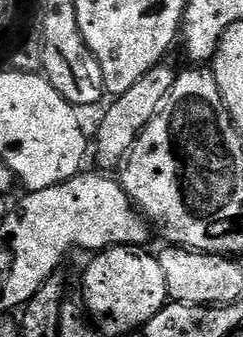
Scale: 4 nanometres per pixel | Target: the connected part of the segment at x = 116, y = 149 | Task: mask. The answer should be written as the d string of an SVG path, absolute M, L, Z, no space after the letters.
M159 64L154 66L144 76L140 76L140 80L136 80L136 84L132 84L132 88L128 88L128 92L117 95L113 99L114 102L106 110L106 115L102 118L102 123L98 126L98 162L103 171L110 172L115 168L123 165L124 159L129 154L134 141L140 136L140 132L148 124L148 120L152 120L152 116L156 116L156 112L160 108L160 104L164 104L164 96L168 96L168 92L172 88L172 84L178 78L179 71L173 70L167 64Z

